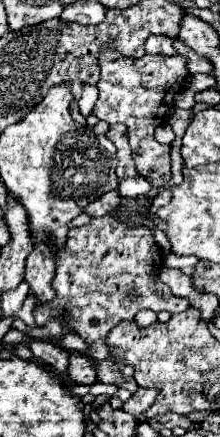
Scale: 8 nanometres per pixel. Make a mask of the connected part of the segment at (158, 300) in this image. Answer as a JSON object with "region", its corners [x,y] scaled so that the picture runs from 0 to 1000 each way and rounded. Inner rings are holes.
{"region":[[[514,494],[423,499],[405,513],[314,526],[295,572],[277,572],[277,581],[259,581],[259,590],[250,590],[259,627],[241,636],[241,659],[259,664],[259,677],[223,696],[159,700],[150,719],[159,719],[168,746],[195,746],[223,728],[259,728],[259,709],[277,709],[295,719],[314,746],[332,746],[332,755],[414,787],[414,801],[395,810],[432,824],[477,824],[477,819],[495,819],[495,787],[477,783],[477,773],[486,773],[495,755],[514,755],[514,746],[532,746],[541,737],[605,732],[614,719],[650,705],[695,709],[695,714],[759,709],[777,719],[832,714],[850,691],[841,691],[841,682],[786,677],[768,654],[750,654],[723,641],[723,600],[705,595],[695,577],[732,577],[732,568],[714,563],[677,522],[586,522],[586,517],[550,513],[541,503],[523,503]]]}

